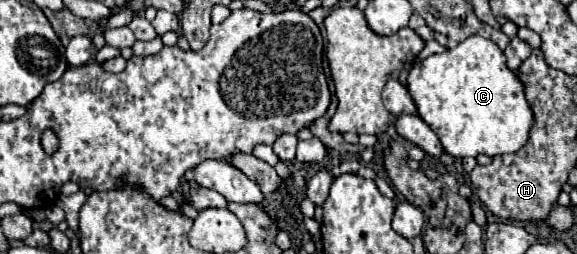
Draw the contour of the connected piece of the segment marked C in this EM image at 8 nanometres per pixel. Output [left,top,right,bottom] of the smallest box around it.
[406,36,534,158]

